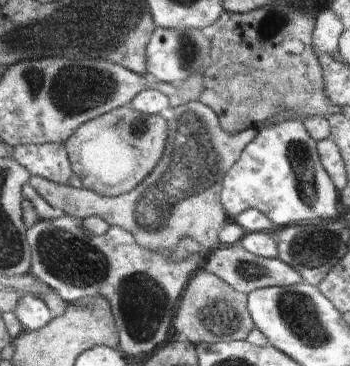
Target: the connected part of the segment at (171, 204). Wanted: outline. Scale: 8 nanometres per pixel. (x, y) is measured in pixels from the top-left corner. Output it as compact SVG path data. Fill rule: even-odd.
M196 99L173 107L173 111L173 117L167 121L167 142L162 159L150 172L150 175L128 193L123 193L118 197L108 197L86 188L78 189L69 184L54 183L52 180L35 175L31 175L28 182L36 190L36 193L52 207L62 209L65 214L78 219L92 216L101 217L110 226L118 226L130 231L134 235L134 239L138 241L138 245L142 245L150 251L158 251L158 253L166 253L170 256L185 237L195 239L199 244L207 245L215 242L218 239L218 232L224 227L224 221L226 221L225 209L221 204L220 197L222 180L228 173L228 169L240 159L244 148L256 137L258 130L248 128L230 135L220 127L218 115L210 107Z

